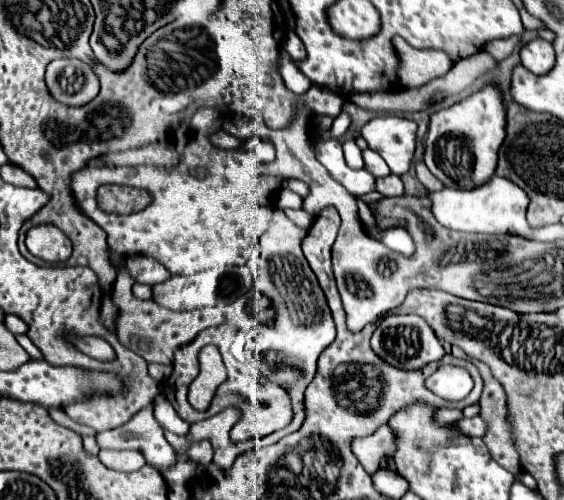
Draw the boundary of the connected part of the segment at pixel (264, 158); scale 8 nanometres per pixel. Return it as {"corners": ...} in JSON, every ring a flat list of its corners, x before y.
{"corners":[[257,142,257,146,255,146,255,156,257,156,257,160,259,160,259,164,267,164,267,162,273,162,275,160,275,148,271,148,271,144,269,142]]}

